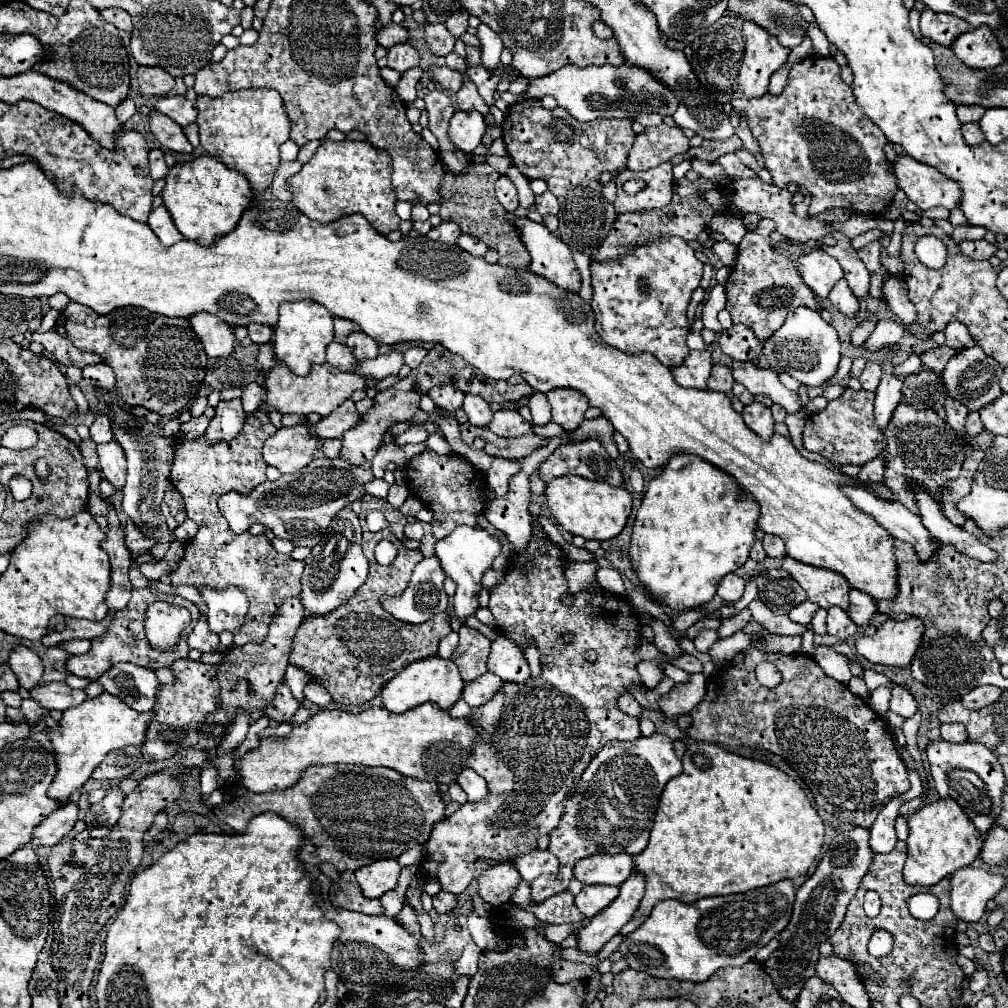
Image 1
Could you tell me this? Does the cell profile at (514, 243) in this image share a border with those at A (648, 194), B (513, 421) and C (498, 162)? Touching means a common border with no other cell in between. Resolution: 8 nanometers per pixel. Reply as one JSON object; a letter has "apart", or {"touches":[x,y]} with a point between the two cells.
{"A":"apart","B":"apart","C":{"touches":[494,167]}}

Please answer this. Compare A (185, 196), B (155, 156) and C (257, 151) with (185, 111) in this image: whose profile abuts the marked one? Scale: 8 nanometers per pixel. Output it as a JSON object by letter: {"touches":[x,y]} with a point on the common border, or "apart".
{"A":"apart","B":"apart","C":{"touches":[197,111]}}

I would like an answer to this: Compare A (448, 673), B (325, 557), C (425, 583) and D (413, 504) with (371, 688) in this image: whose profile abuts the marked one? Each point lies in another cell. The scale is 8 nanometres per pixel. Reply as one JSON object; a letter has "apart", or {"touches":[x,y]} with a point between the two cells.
{"A":{"touches":[405,667]},"B":{"touches":[354,592]},"C":{"touches":[402,594]},"D":{"touches":[401,513]}}

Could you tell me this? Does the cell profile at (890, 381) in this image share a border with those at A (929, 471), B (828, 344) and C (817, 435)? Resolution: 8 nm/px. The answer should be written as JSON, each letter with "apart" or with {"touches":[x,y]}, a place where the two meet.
{"A":{"touches":[891,416]},"B":"apart","C":{"touches":[874,416]}}

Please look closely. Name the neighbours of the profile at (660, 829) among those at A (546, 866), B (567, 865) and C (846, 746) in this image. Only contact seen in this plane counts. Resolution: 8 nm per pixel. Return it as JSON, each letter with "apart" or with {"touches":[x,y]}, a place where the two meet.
{"A":"apart","B":{"touches":[657,807]},"C":{"touches":[704,741]}}

